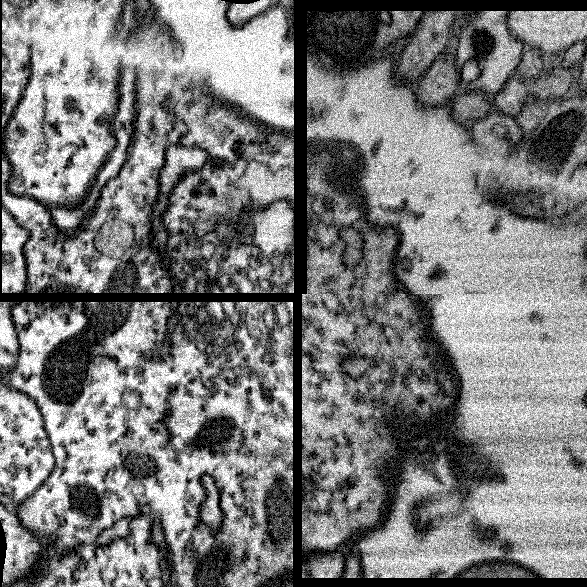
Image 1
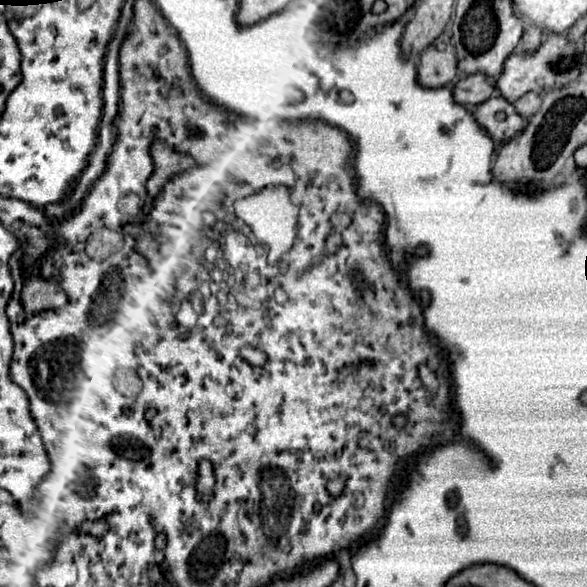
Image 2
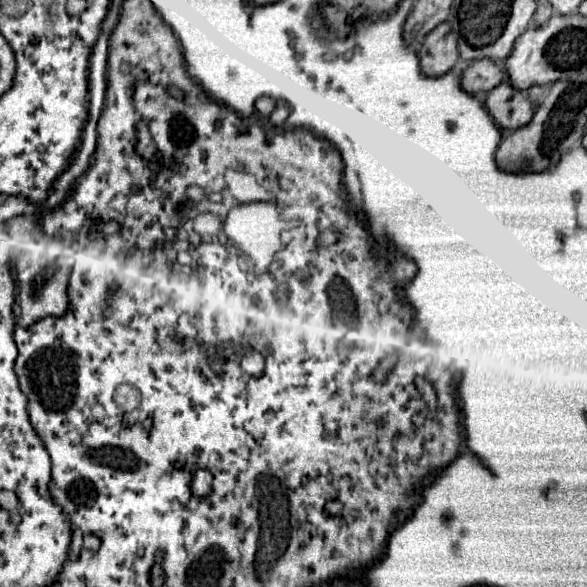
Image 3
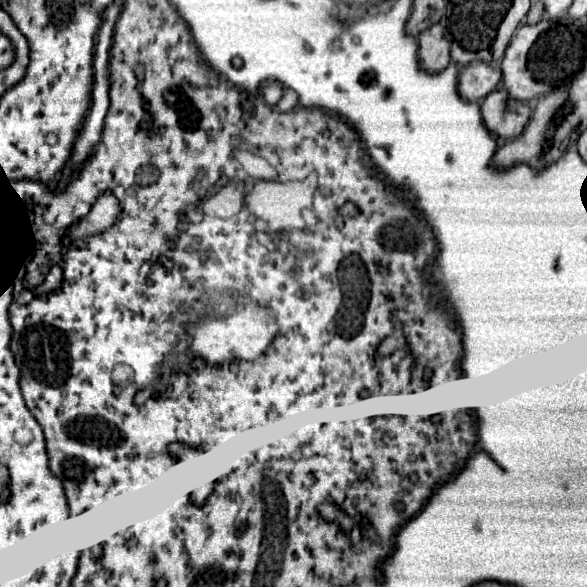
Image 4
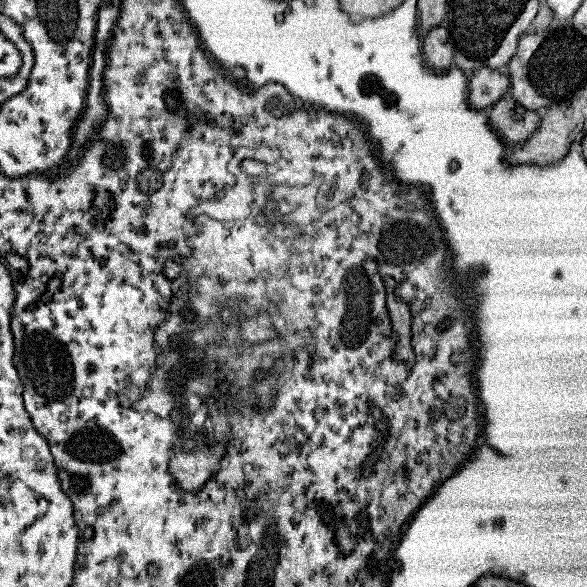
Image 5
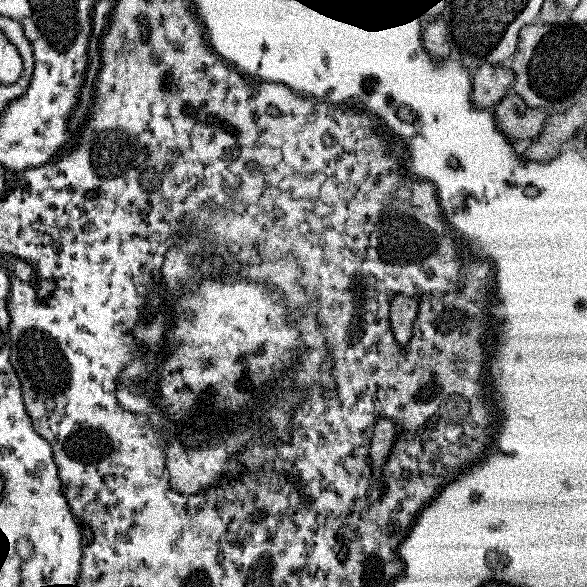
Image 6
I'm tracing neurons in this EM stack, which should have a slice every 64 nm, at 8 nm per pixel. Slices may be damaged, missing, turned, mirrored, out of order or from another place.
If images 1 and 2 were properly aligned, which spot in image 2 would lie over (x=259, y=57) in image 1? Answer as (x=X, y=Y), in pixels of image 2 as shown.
(x=264, y=63)

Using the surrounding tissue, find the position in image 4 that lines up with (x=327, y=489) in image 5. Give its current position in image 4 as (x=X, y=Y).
(x=329, y=495)

